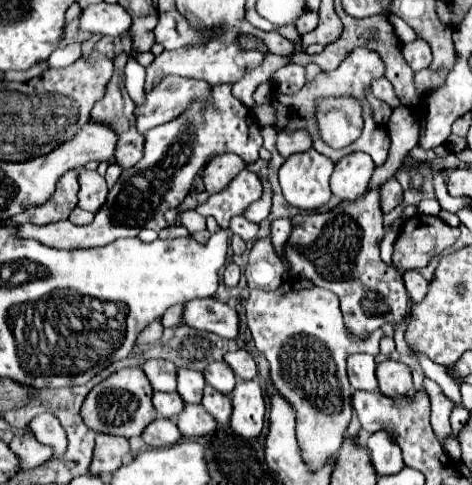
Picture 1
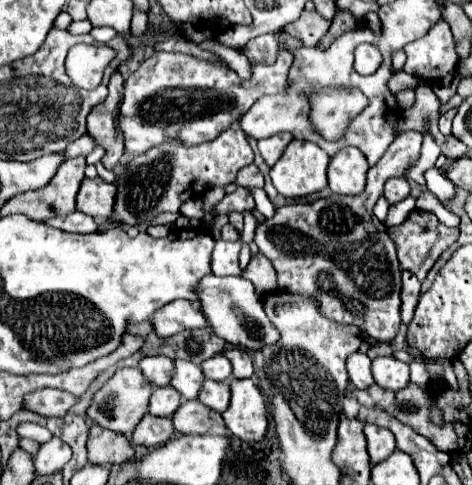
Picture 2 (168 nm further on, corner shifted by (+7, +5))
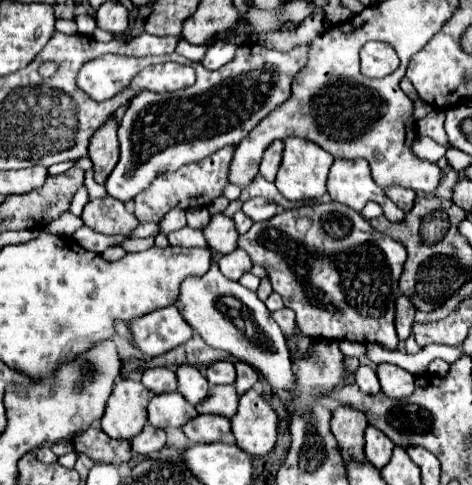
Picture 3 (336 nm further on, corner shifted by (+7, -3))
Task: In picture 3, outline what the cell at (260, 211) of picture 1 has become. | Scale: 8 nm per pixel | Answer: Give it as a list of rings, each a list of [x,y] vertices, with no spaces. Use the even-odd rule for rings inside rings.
[[[234,250],[234,252],[226,254],[226,256],[222,256],[220,262],[218,262],[218,266],[220,266],[220,272],[222,272],[226,278],[230,278],[230,280],[240,280],[242,274],[250,272],[250,268],[252,268],[254,264],[252,264],[250,256],[248,256],[244,250]]]

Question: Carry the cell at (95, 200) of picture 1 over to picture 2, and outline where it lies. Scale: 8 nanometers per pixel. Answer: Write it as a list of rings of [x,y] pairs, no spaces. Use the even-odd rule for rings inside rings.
[[[84,178],[76,198],[76,210],[92,216],[94,220],[104,220],[112,214],[112,200],[116,196],[116,186],[104,180]]]

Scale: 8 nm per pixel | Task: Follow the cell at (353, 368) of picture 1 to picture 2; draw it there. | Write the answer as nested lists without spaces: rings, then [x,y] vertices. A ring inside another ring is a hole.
[[[362,352],[350,354],[348,360],[346,360],[346,368],[348,368],[350,382],[356,388],[368,388],[374,382],[374,378],[370,374],[370,358],[368,358],[368,354],[362,354]]]

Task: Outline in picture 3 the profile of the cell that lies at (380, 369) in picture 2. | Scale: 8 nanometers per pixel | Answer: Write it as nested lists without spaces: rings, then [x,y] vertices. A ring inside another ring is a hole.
[[[380,364],[378,366],[378,380],[382,384],[382,392],[396,400],[406,398],[414,392],[414,376],[400,366],[394,364]]]

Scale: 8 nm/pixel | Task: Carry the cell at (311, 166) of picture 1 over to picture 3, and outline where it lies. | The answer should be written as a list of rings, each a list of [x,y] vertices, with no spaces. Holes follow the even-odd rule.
[[[286,138],[284,140],[284,154],[282,154],[282,164],[276,176],[276,188],[282,192],[284,198],[288,200],[314,200],[326,194],[326,176],[332,166],[334,158],[328,154],[324,148],[318,144],[304,140],[304,138]]]

